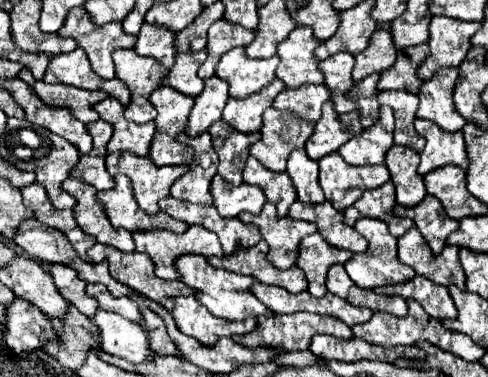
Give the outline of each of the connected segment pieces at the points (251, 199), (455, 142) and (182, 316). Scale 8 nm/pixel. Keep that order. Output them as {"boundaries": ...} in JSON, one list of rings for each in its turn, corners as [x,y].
{"boundaries":[[[[218,174],[212,180],[210,192],[214,196],[216,210],[220,212],[220,216],[226,216],[226,218],[238,216],[240,212],[258,214],[266,204],[264,192],[260,192],[260,188],[252,188],[252,184],[232,186]]],[[[416,120],[416,132],[426,138],[426,146],[420,152],[418,172],[424,176],[440,166],[458,164],[464,170],[468,168],[468,152],[464,152],[464,136],[462,132],[444,132],[436,124],[428,120]]],[[[180,296],[174,302],[176,306],[172,310],[172,316],[180,332],[196,338],[204,346],[214,346],[224,336],[230,338],[234,334],[248,334],[258,324],[254,318],[244,322],[228,322],[216,318],[196,300],[196,296]]]]}

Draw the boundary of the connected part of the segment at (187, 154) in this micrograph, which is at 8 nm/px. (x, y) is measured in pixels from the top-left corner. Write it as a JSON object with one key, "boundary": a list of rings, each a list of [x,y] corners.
{"boundary":[[[162,86],[156,88],[150,96],[152,106],[158,110],[156,116],[156,134],[150,146],[150,158],[158,166],[176,166],[192,162],[192,148],[180,144],[176,136],[184,132],[188,124],[190,110],[194,106],[192,96],[184,96],[174,88]]]}

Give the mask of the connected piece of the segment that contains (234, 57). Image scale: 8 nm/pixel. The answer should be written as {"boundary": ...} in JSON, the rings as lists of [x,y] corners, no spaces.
{"boundary":[[[232,48],[232,52],[226,52],[220,58],[216,74],[230,84],[230,96],[246,98],[276,78],[278,62],[278,56],[258,60],[244,56],[244,48]]]}

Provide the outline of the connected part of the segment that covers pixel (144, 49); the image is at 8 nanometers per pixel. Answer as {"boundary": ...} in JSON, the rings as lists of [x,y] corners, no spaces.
{"boundary":[[[144,22],[138,32],[138,42],[134,50],[140,56],[152,56],[160,60],[160,64],[170,70],[176,62],[176,32],[168,32],[168,28]]]}

